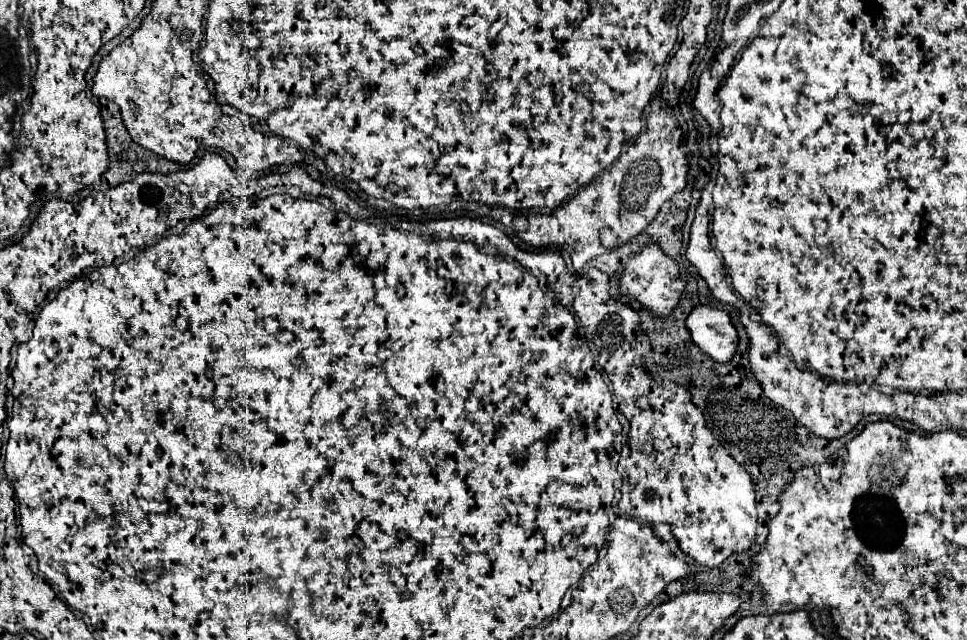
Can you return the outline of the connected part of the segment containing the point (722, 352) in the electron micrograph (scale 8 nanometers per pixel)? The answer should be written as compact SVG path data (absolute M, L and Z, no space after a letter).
M696 306L692 310L692 314L688 316L688 320L686 320L686 326L688 326L690 334L692 334L694 344L704 354L708 354L712 360L716 360L716 362L730 362L732 356L736 354L738 332L736 332L734 324L730 322L730 314L728 312L718 310L718 308L712 308L712 306Z

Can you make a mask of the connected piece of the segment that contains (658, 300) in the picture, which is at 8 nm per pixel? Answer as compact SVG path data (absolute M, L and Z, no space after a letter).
M646 244L642 252L638 252L634 258L628 260L628 264L620 276L618 294L630 296L632 300L640 302L642 308L648 310L652 316L666 318L678 306L684 288L686 288L686 282L680 276L678 262L668 258L656 244Z

